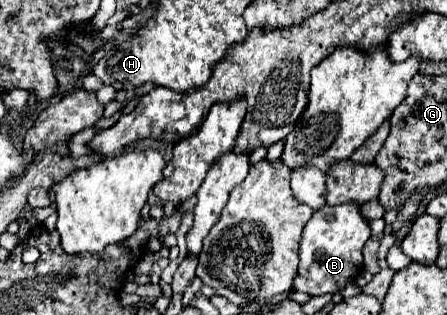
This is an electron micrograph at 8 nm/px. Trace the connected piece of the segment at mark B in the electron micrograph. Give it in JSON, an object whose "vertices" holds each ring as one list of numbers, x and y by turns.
{"vertices":[[345,203,341,207,329,207,315,211,307,221,301,247,299,247,299,275,293,281,295,291,303,291,307,295,323,295,323,293,339,293,345,285,355,279,363,269,363,245,371,237,369,223,363,219,361,211,353,203]]}

